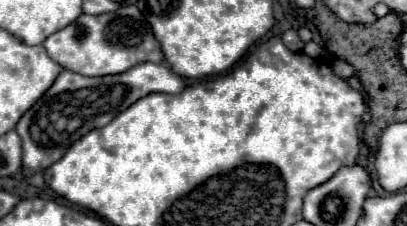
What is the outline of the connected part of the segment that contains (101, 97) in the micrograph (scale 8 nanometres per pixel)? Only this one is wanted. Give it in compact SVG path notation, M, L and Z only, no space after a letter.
M152 62L134 66L124 74L100 78L88 78L70 70L62 70L56 82L48 88L48 92L16 124L16 132L20 134L24 148L22 156L24 176L30 178L38 170L46 170L48 166L58 162L76 140L80 140L90 130L110 124L120 112L124 112L136 100L152 92L178 94L184 90L184 86L186 86L184 80L178 74L174 74L166 64Z

